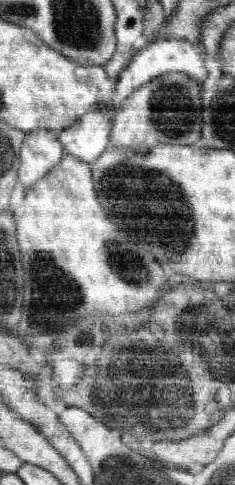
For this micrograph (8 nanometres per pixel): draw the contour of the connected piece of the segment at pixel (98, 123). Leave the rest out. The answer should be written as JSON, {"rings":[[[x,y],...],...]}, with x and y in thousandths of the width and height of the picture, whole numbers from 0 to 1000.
{"rings":[[[481,212],[477,219],[443,219],[434,227],[383,227],[357,239],[340,239],[323,256],[251,272],[243,276],[247,293],[272,303],[277,318],[323,326],[349,336],[400,336],[434,315],[468,305],[481,243],[502,219]]]}

